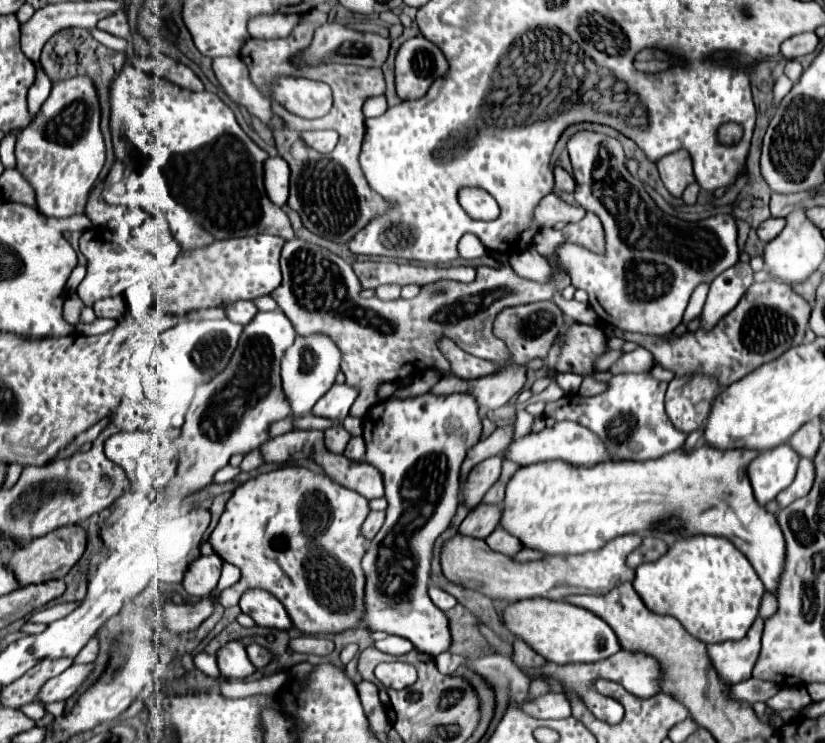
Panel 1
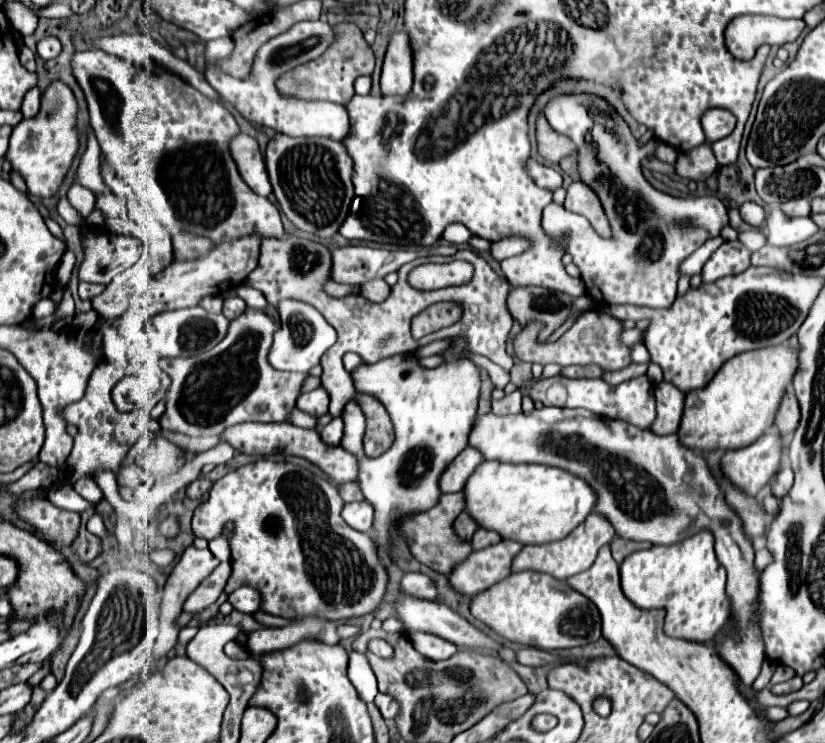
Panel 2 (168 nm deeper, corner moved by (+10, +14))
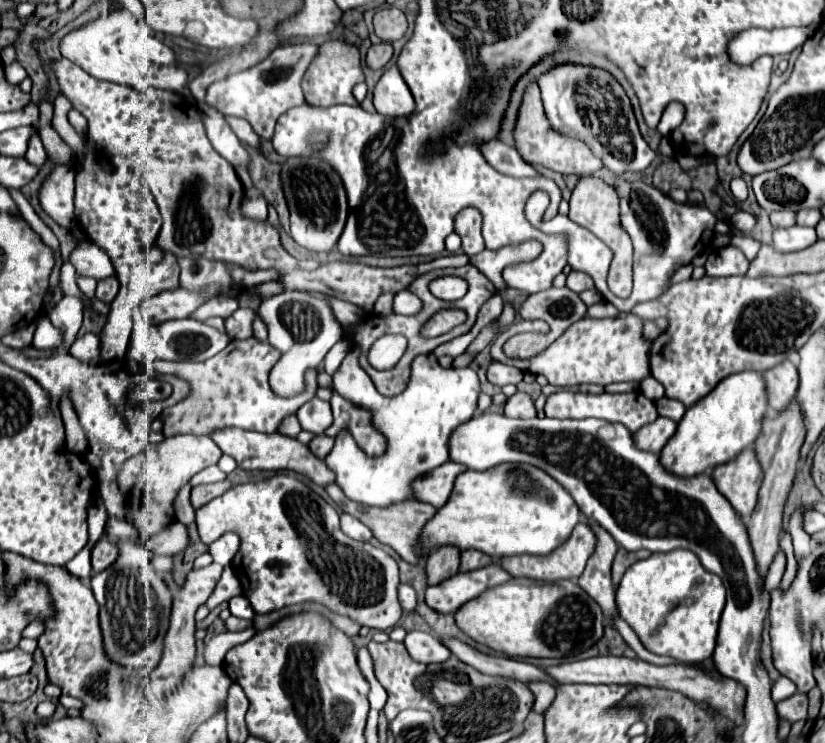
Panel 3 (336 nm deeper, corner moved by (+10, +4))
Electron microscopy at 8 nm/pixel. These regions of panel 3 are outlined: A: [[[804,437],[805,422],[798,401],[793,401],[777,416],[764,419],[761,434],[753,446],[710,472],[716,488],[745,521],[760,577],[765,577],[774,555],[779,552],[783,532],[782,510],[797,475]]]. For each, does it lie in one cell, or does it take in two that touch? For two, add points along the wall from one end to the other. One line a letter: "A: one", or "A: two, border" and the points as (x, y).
A: two, border (754, 446), (756, 459), (763, 471), (763, 477), (758, 488), (754, 509), (744, 520)

